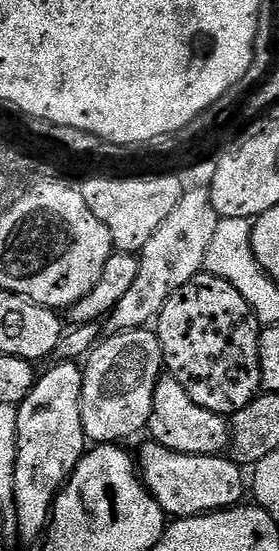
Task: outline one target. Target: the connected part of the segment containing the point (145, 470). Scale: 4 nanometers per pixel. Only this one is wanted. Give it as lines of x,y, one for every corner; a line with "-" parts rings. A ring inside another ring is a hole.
148,442
136,453
135,459
139,465
139,475
149,493
159,502
166,517
184,518
187,516
204,516
207,512
223,512
226,508
236,508
247,496
247,476
242,465
228,455
200,456
199,454
183,454
171,450
156,442

